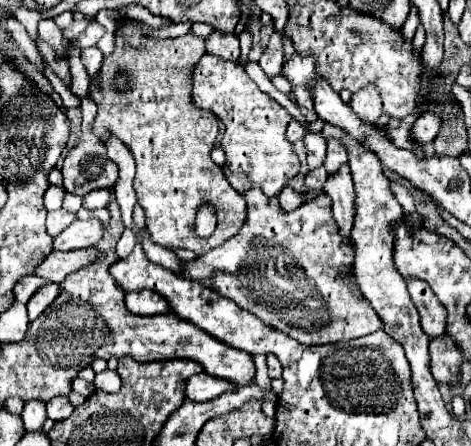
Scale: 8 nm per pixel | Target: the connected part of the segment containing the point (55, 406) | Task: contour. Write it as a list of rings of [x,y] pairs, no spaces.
[[[58,396],[54,400],[48,400],[46,402],[46,414],[50,420],[58,422],[58,420],[66,420],[70,414],[72,414],[72,404],[66,396]]]

